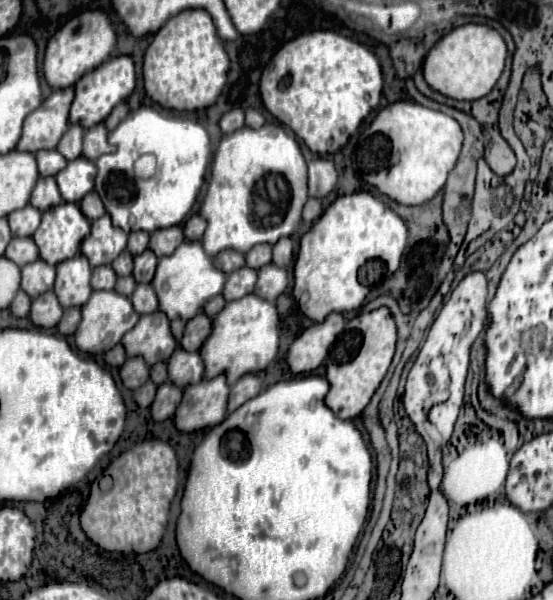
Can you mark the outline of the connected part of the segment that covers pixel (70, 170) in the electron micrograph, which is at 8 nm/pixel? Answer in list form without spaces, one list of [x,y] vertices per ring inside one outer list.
[[[80,156],[68,162],[66,168],[60,170],[60,174],[56,174],[56,182],[62,198],[66,202],[78,204],[88,192],[92,192],[94,176],[96,176],[96,166],[92,160]]]

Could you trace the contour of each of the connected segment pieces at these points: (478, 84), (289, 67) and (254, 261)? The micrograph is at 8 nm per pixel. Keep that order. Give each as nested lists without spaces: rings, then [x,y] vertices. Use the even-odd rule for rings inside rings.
[[[464,24],[438,40],[424,60],[424,80],[428,86],[454,100],[478,100],[498,82],[506,60],[506,42],[490,26]]]
[[[316,30],[286,42],[274,54],[264,78],[260,80],[260,96],[266,110],[276,120],[290,126],[312,152],[332,154],[348,142],[368,112],[378,106],[382,96],[382,72],[376,56],[362,44],[332,30]]]
[[[254,246],[246,254],[246,266],[254,268],[254,270],[270,264],[270,260],[272,260],[272,246]]]

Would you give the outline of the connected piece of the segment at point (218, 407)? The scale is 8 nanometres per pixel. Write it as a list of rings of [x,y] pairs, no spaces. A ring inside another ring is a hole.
[[[220,374],[220,378],[202,380],[196,386],[186,386],[184,398],[174,416],[174,426],[180,432],[216,426],[226,418],[226,402],[228,384],[224,374]]]

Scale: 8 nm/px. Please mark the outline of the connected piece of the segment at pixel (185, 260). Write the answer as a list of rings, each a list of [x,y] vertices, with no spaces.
[[[182,242],[174,250],[172,256],[164,256],[158,260],[158,268],[156,268],[152,286],[158,294],[160,310],[164,310],[170,320],[172,318],[190,320],[202,312],[200,306],[204,306],[204,302],[208,298],[222,292],[224,282],[226,282],[226,274],[212,266],[212,258],[206,256],[200,242]]]

